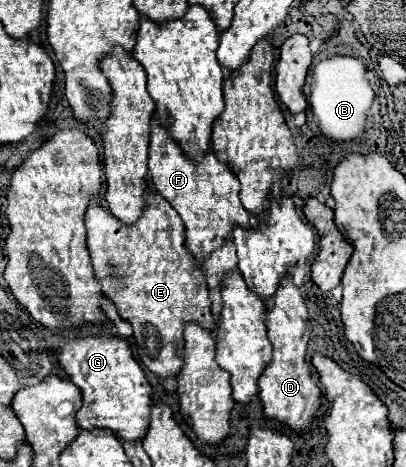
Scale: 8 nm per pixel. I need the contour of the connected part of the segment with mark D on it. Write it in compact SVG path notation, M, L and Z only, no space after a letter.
M283 276L281 284L277 286L277 292L269 300L269 310L265 314L265 326L269 332L269 340L273 344L273 356L259 378L259 398L263 402L267 418L285 422L297 432L307 430L309 420L315 416L319 408L319 396L321 396L321 390L315 384L311 368L305 360L309 342L309 336L305 336L307 320L309 314L299 288L291 282L291 276Z

